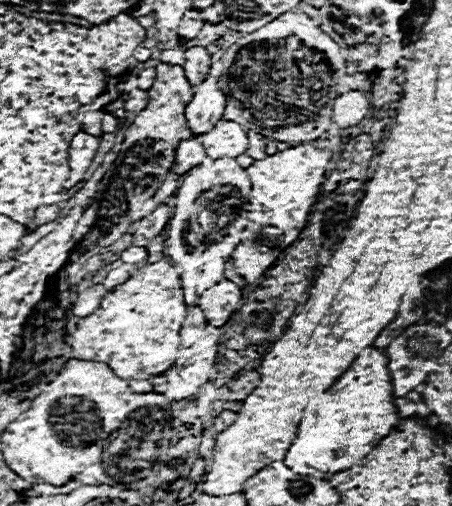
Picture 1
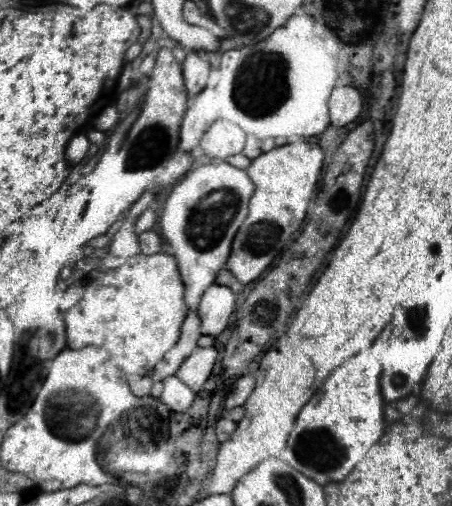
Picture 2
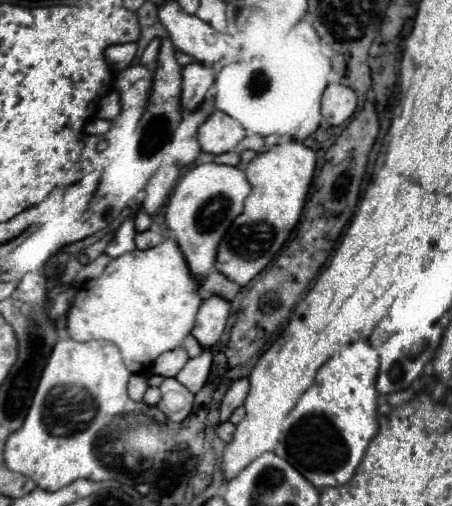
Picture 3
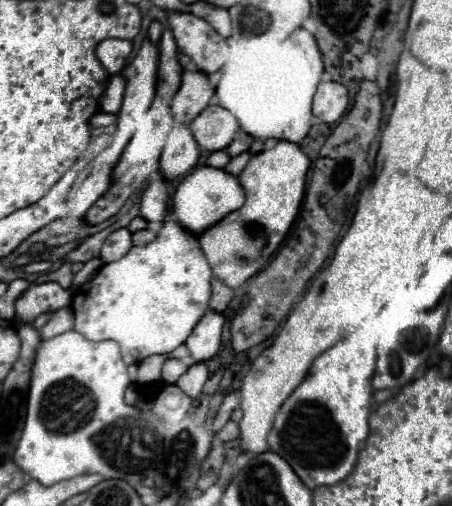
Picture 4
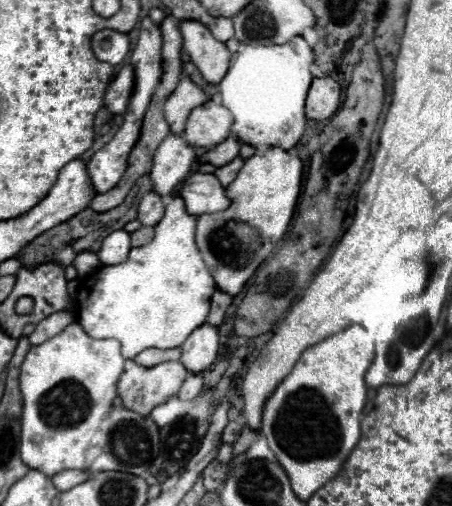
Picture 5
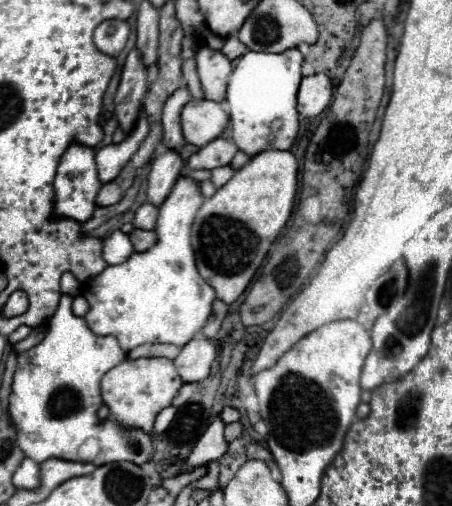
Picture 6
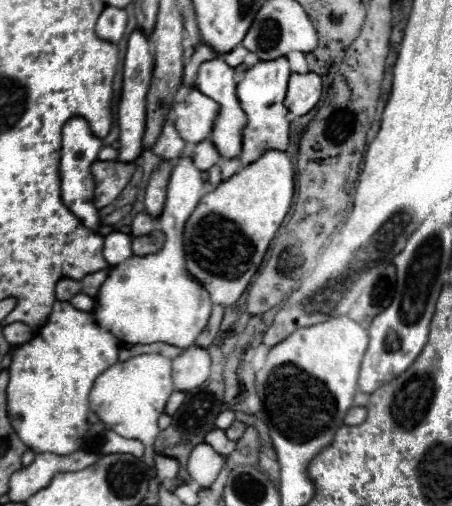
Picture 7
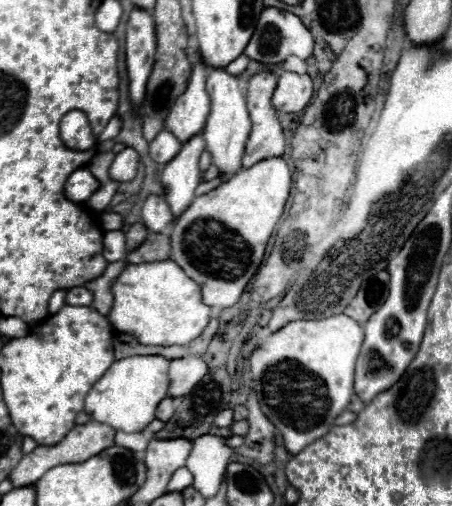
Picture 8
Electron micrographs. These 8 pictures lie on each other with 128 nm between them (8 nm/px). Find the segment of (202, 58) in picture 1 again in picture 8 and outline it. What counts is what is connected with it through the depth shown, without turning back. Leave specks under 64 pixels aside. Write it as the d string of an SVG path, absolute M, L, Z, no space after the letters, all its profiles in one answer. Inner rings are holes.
M162 130L152 142L150 142L150 158L158 164L166 164L170 162L182 148L182 142L176 140L176 136L172 136L172 132Z

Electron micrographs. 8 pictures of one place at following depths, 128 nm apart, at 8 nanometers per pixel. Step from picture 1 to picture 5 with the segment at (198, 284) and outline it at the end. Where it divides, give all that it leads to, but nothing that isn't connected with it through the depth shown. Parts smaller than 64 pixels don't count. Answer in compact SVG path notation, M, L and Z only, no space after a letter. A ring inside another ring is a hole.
M196 172L188 176L180 186L180 196L190 216L212 214L230 206L226 188L220 184L220 180L214 174ZM126 360L124 372L118 382L118 396L124 400L124 408L134 410L142 416L148 416L154 406L158 406L158 404L166 402L168 398L172 398L174 394L178 394L180 384L184 382L186 376L188 376L188 370L184 368L182 362L164 362L154 368L142 368L134 360Z

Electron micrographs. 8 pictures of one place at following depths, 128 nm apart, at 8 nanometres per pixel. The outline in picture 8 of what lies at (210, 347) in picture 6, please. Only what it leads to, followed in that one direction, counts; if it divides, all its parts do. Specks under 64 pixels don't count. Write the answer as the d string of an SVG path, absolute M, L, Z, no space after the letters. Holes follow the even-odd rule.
M184 356L170 362L168 370L168 396L178 398L188 394L208 372L208 366L202 356Z

